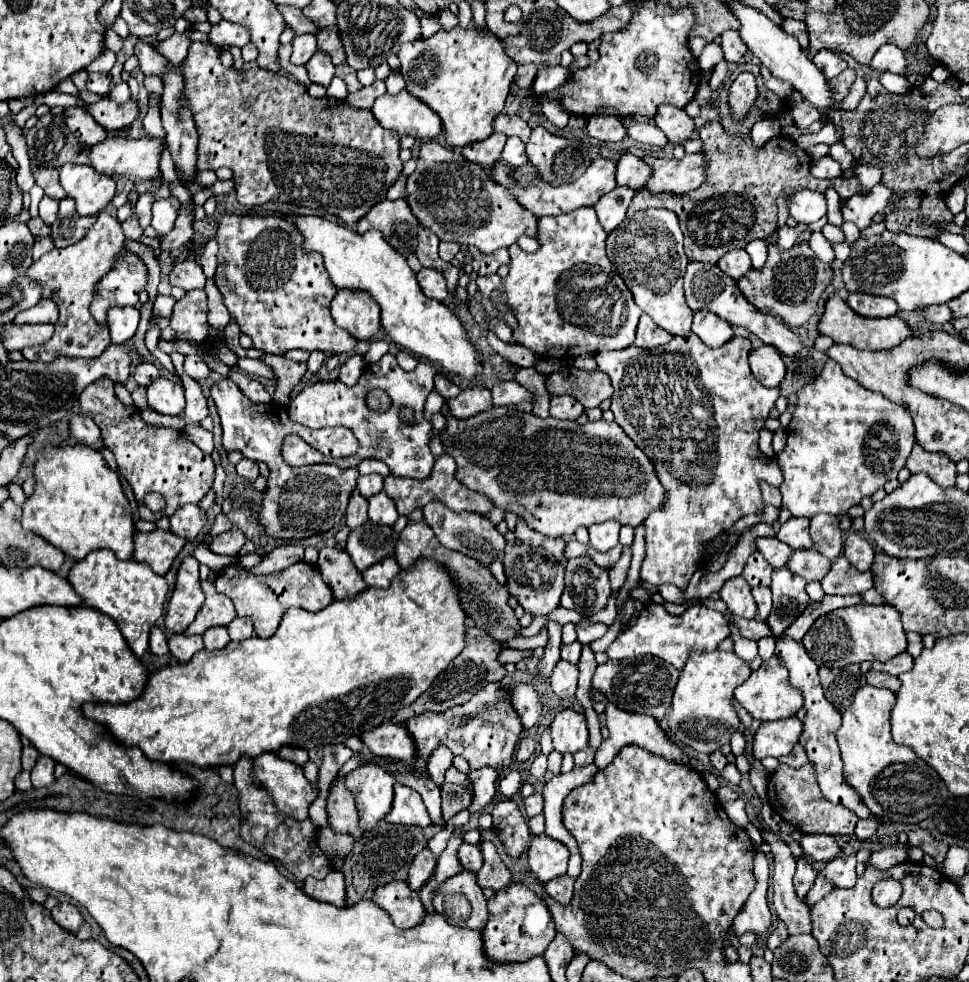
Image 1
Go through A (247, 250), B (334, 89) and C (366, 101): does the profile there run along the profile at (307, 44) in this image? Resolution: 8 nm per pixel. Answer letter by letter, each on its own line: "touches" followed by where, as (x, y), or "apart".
A: apart
B: apart
C: apart

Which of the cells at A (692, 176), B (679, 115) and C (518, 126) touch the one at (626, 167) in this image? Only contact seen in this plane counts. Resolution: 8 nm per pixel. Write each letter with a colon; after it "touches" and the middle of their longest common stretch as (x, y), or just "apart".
A: touches (651, 169)
B: apart
C: apart

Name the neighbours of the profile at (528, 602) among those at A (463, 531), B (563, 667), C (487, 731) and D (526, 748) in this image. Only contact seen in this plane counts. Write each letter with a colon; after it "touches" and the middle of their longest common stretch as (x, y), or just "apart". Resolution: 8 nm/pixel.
A: touches (503, 552)
B: apart
C: apart
D: apart

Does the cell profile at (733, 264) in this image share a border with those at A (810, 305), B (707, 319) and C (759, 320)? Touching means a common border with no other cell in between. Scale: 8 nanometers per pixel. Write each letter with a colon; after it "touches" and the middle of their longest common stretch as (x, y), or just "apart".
A: touches (745, 275)
B: apart
C: touches (726, 274)

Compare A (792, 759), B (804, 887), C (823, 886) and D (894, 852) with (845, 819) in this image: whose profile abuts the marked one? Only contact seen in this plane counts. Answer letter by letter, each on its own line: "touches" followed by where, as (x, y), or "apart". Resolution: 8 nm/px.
A: touches (793, 766)
B: apart
C: apart
D: apart

